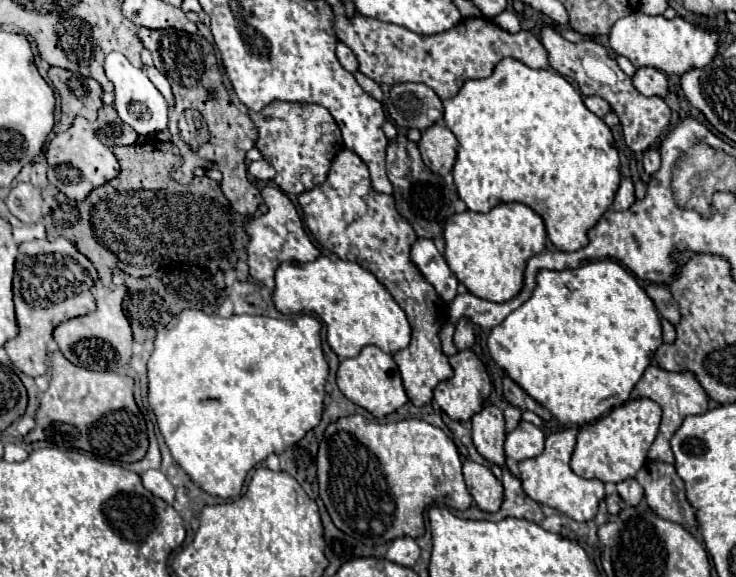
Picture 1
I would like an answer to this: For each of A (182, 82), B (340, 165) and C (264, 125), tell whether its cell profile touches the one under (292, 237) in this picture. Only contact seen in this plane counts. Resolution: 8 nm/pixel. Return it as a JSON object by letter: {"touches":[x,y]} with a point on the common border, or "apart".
{"A":{"touches":[262,198]},"B":{"touches":[303,220]},"C":{"touches":[283,190]}}

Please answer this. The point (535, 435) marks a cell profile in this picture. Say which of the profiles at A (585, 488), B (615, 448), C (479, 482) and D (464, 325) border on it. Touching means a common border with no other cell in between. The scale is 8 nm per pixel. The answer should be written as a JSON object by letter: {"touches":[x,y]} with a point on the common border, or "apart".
{"A":{"touches":[536,455]},"B":"apart","C":"apart","D":"apart"}

